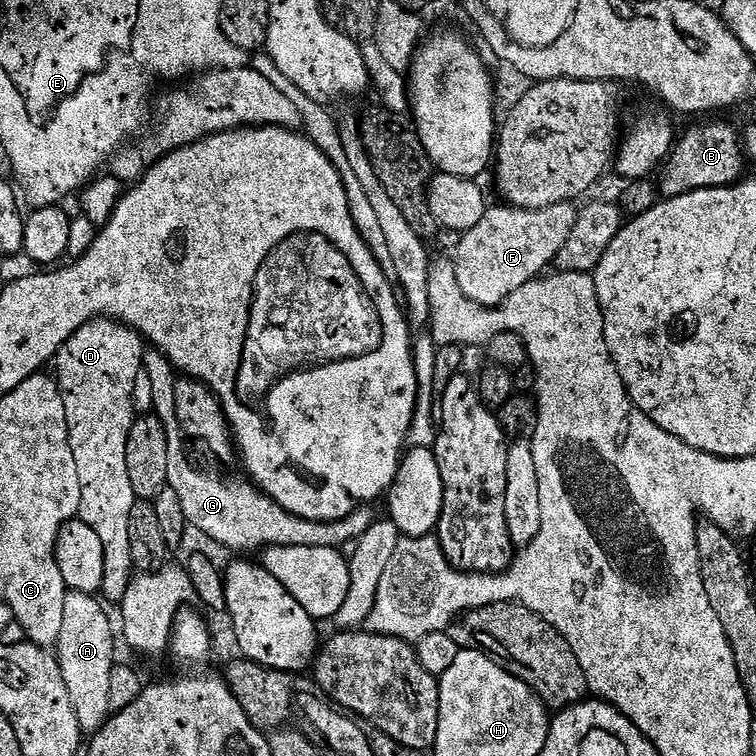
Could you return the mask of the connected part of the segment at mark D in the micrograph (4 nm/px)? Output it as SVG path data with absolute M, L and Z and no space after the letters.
M101 318L82 326L62 346L54 361L54 379L60 387L62 406L66 406L66 426L70 438L70 450L74 450L74 463L78 466L78 482L82 482L82 502L79 519L98 534L105 555L105 580L103 595L120 605L126 598L126 590L134 576L130 558L130 510L136 504L134 486L130 486L130 474L126 471L126 442L130 438L134 413L134 382L144 367L145 341L132 328L119 320Z

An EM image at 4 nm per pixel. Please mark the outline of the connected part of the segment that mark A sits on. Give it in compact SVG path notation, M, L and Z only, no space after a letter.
M69 591L66 594L66 602L62 609L62 634L58 638L58 642L54 645L54 655L57 660L60 661L60 669L62 670L62 678L66 682L66 694L70 694L70 706L74 706L74 718L78 718L78 726L81 733L95 734L100 731L100 728L109 718L111 706L110 706L110 674L112 673L114 665L117 663L118 657L116 657L116 640L118 644L118 636L112 633L112 624L114 628L114 620L108 617L108 612L99 604L97 597L90 593L80 593Z

